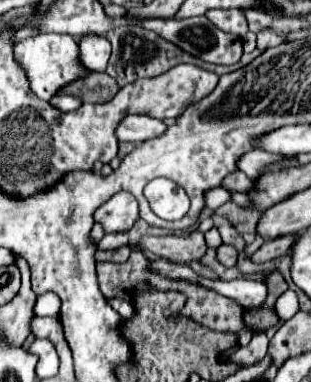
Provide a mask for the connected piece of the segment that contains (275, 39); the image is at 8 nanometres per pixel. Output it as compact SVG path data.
M262 30L258 34L258 50L268 50L270 46L278 46L284 42L284 36L276 36L272 30Z

